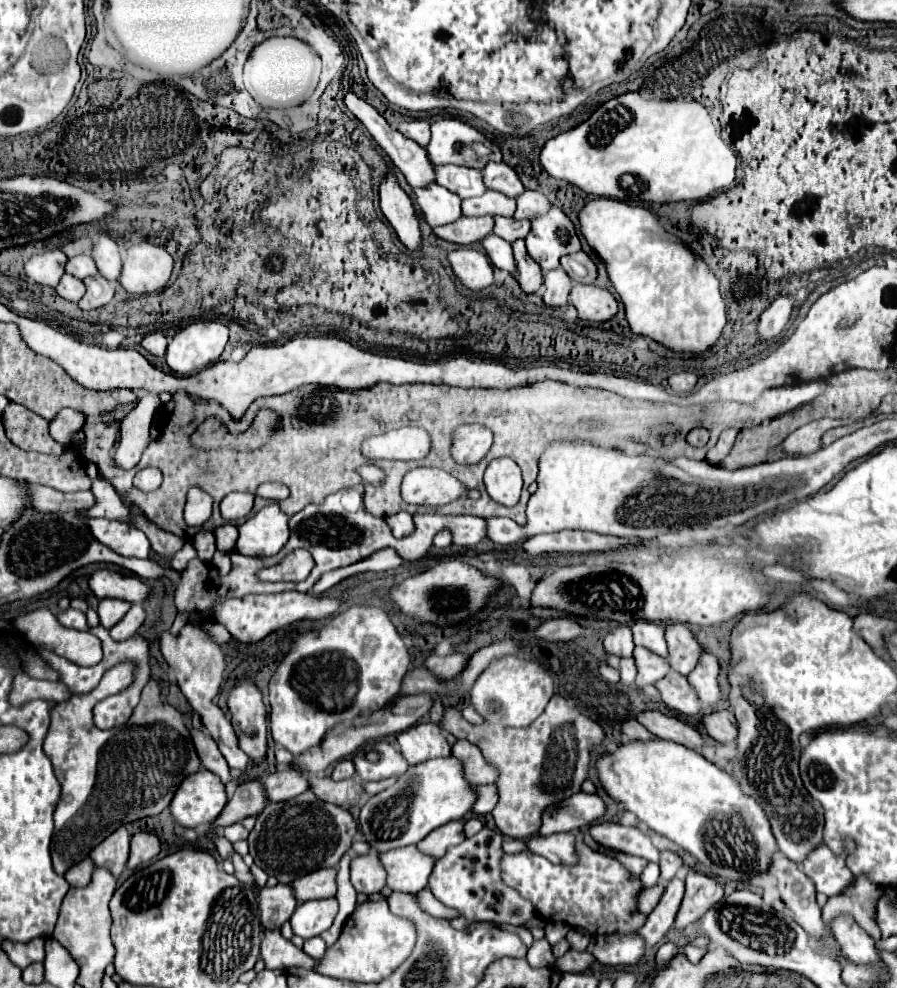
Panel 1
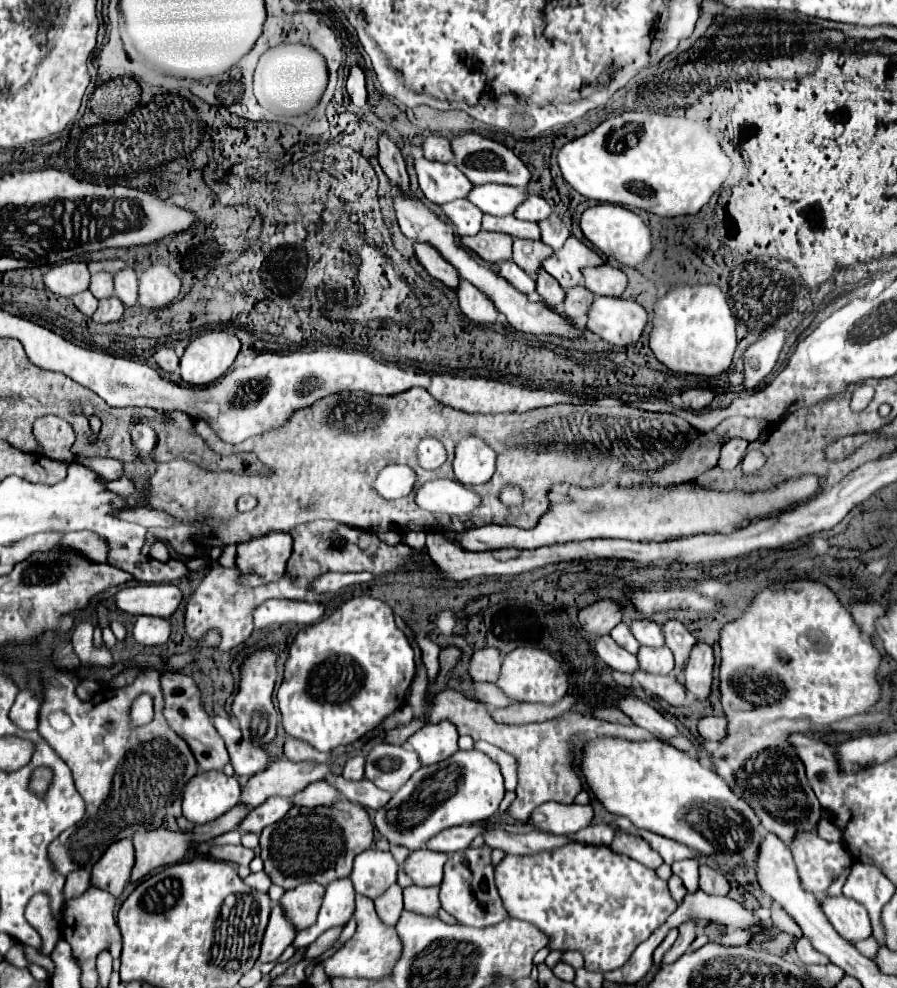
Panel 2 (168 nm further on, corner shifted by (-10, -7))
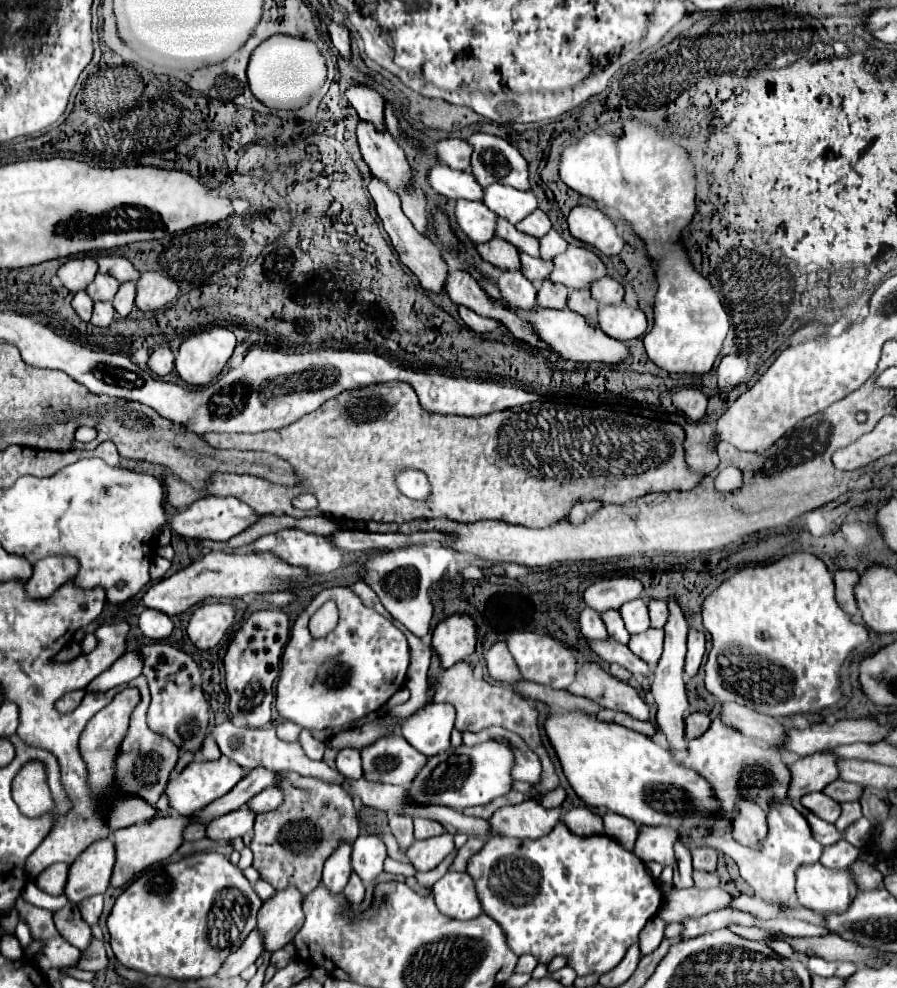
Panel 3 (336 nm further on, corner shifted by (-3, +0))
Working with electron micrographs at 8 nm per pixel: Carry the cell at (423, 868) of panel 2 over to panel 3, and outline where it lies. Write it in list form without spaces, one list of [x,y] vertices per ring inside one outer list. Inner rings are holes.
[[[443,832],[435,838],[427,838],[427,840],[421,840],[421,842],[415,840],[407,848],[407,856],[411,858],[417,872],[427,872],[427,870],[433,870],[453,850],[455,850],[453,836],[449,832]]]

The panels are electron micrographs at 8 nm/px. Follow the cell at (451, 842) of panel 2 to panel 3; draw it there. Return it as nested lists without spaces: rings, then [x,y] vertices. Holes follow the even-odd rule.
[[[415,818],[415,840],[427,840],[435,834],[443,834],[445,828],[429,818]]]

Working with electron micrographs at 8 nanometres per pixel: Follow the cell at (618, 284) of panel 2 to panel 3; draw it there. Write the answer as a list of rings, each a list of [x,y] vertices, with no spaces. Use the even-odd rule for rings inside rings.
[[[603,276],[603,278],[599,278],[597,282],[593,282],[591,294],[593,294],[593,298],[595,298],[599,304],[605,306],[605,304],[621,304],[625,290],[623,290],[623,286],[621,286],[617,280],[613,280],[611,276]]]

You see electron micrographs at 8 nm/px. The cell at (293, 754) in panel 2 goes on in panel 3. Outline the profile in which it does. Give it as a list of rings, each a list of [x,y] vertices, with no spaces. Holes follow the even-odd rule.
[[[307,730],[301,732],[301,736],[299,736],[299,744],[303,746],[305,754],[307,754],[311,760],[321,760],[321,758],[323,758],[325,744],[323,744],[321,740],[315,740]]]

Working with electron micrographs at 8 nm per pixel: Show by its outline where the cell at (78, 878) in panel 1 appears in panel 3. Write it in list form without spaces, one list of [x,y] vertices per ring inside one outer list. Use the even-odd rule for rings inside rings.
[[[53,864],[47,870],[43,870],[43,874],[37,876],[35,884],[37,884],[39,890],[43,890],[43,892],[47,892],[51,896],[59,896],[59,894],[63,894],[67,874],[69,874],[67,864]]]

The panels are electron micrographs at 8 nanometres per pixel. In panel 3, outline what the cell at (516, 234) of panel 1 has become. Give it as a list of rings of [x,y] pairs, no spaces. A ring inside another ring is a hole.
[[[519,254],[521,256],[521,272],[533,282],[533,284],[541,284],[543,280],[549,278],[551,274],[551,266],[553,262],[547,262],[543,258],[533,258],[527,254]]]

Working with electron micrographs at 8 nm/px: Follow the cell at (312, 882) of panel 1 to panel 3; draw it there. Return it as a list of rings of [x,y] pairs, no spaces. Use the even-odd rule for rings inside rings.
[[[295,888],[277,892],[263,902],[257,914],[257,930],[263,934],[265,950],[275,952],[289,944],[303,926],[303,896]]]

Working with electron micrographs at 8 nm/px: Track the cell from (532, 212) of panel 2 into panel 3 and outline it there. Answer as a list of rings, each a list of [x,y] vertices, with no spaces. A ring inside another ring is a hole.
[[[535,210],[533,214],[529,214],[525,220],[517,224],[517,230],[521,230],[523,234],[531,234],[535,238],[543,238],[547,230],[551,230],[551,220],[543,210]]]

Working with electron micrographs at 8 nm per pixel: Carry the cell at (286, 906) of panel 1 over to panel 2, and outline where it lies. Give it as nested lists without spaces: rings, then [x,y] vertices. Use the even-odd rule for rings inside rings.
[[[274,903],[272,913],[270,913],[270,923],[268,923],[266,933],[264,933],[262,951],[260,951],[258,961],[260,961],[260,963],[276,961],[276,959],[282,955],[282,951],[284,951],[290,943],[294,943],[294,937],[296,937],[294,925],[288,921],[284,909],[280,909],[280,905]]]

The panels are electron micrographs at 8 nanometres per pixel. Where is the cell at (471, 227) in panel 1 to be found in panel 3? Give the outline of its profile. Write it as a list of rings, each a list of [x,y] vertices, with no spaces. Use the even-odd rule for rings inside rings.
[[[493,238],[487,244],[477,244],[477,252],[485,262],[493,264],[495,268],[521,270],[519,252],[515,250],[515,246],[511,246],[509,242],[503,242],[501,238]]]

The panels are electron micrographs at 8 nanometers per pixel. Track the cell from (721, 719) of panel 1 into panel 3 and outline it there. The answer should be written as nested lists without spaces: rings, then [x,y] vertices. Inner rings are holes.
[[[693,712],[685,718],[685,736],[691,738],[699,738],[701,734],[707,732],[707,728],[711,726],[711,716],[707,712]]]

